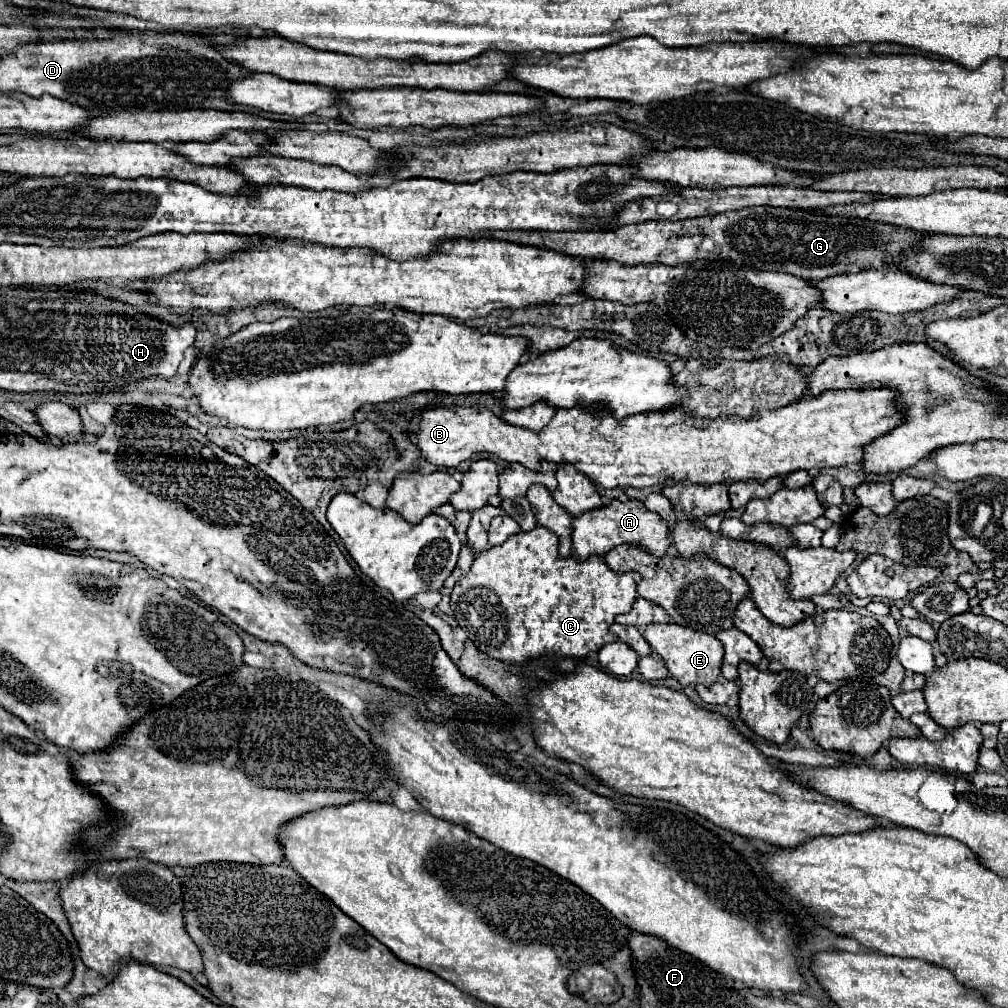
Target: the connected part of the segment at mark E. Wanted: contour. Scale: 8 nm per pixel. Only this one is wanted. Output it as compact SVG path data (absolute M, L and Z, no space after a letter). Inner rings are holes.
M674 623L648 625L642 635L650 643L650 647L664 659L666 669L682 687L694 681L700 685L712 685L720 679L720 665L722 665L724 649L716 637L702 631L694 631L684 625L674 625Z

